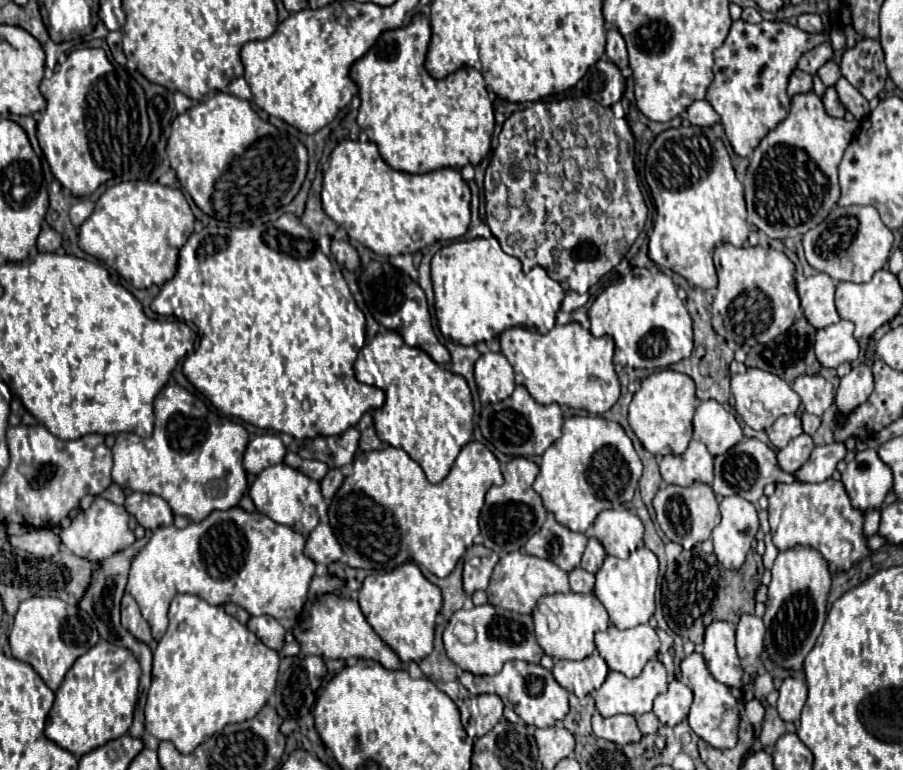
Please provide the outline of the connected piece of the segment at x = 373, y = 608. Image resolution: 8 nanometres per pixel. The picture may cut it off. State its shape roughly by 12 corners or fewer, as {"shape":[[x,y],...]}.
{"shape":[[415,562],[367,576],[359,606],[403,662],[433,652],[441,590]]}

